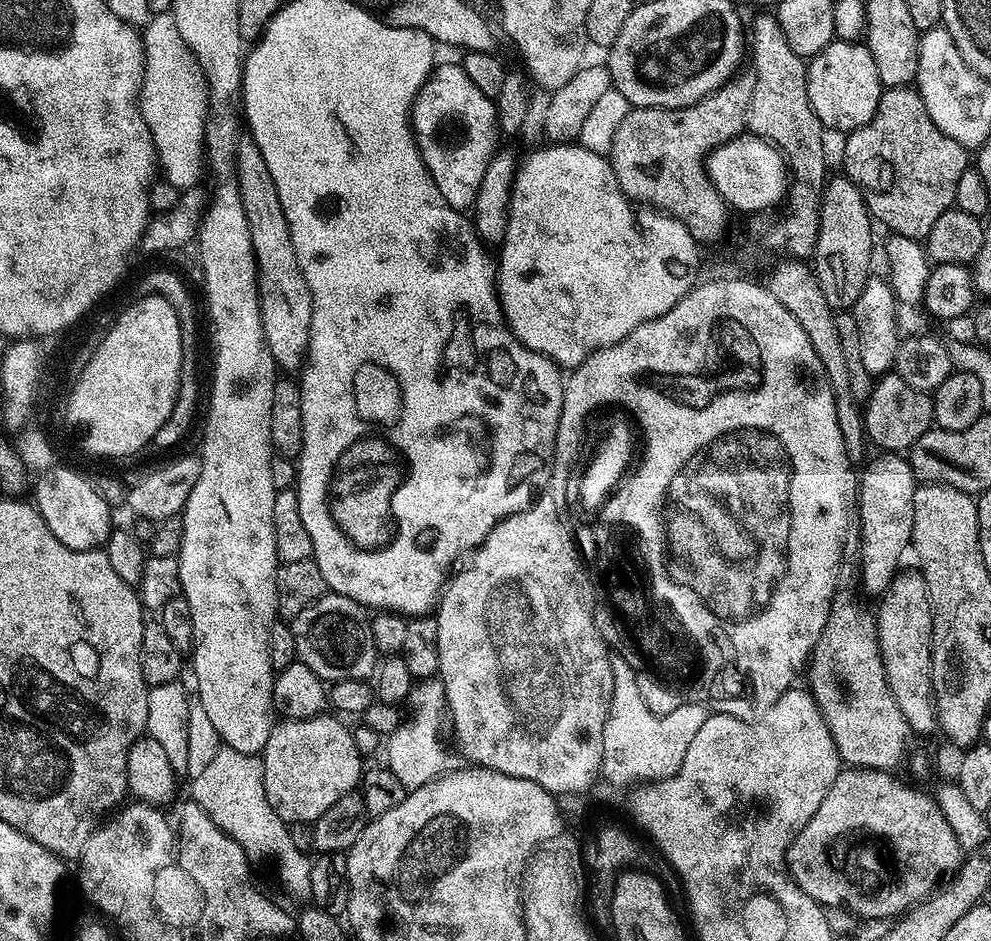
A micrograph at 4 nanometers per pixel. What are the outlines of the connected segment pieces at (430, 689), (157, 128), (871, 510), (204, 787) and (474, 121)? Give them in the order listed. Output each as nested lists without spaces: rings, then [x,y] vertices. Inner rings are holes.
[[[439,675],[427,676],[424,680],[413,683],[412,693],[408,695],[407,707],[412,707],[412,717],[399,724],[386,740],[386,752],[388,748],[387,767],[411,790],[420,788],[423,784],[429,784],[445,771],[444,748],[440,745],[440,736],[436,731],[440,728],[440,716],[442,720],[442,705],[444,704],[444,683]]]
[[[158,12],[143,25],[144,81],[140,87],[140,113],[152,135],[156,158],[163,179],[178,189],[195,188],[201,183],[200,175],[206,172],[206,129],[210,124],[208,84],[195,54],[186,46],[182,34],[178,34],[178,22],[171,12]]]
[[[880,454],[877,460],[872,460],[858,476],[858,508],[860,504],[860,576],[864,579],[864,588],[873,598],[879,597],[888,588],[888,584],[901,567],[900,559],[904,551],[909,551],[912,542],[912,527],[914,526],[914,494],[918,487],[916,476],[907,459],[900,454]]]
[[[219,747],[208,767],[191,781],[191,799],[228,836],[233,836],[242,846],[249,861],[269,860],[276,871],[280,888],[300,906],[307,905],[312,898],[310,870],[312,860],[309,853],[294,846],[292,829],[270,806],[266,798],[264,762],[259,755],[242,754],[233,748]]]
[[[459,63],[444,64],[428,77],[415,100],[410,113],[412,134],[420,151],[426,170],[434,178],[442,198],[450,206],[468,210],[476,203],[478,186],[482,186],[482,174],[490,166],[498,151],[498,121],[493,97],[482,94],[470,78],[466,78]]]

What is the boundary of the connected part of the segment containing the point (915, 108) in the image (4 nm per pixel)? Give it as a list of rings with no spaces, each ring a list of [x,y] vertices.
[[[905,86],[902,88],[884,88],[880,93],[880,101],[878,102],[878,110],[872,113],[872,117],[866,120],[860,128],[855,128],[853,132],[847,133],[846,136],[846,152],[843,175],[853,180],[859,188],[863,190],[864,204],[869,212],[872,213],[873,221],[885,224],[889,229],[889,233],[897,236],[905,236],[911,240],[927,241],[930,230],[934,230],[934,222],[938,222],[938,218],[942,218],[942,214],[946,214],[946,210],[953,207],[956,203],[956,191],[958,190],[958,178],[962,178],[962,174],[969,171],[970,168],[970,152],[969,149],[963,148],[958,142],[954,142],[954,138],[950,138],[946,134],[942,134],[942,130],[938,130],[938,126],[934,126],[934,122],[930,118],[930,114],[926,110],[926,102],[922,102],[919,91],[915,87]]]

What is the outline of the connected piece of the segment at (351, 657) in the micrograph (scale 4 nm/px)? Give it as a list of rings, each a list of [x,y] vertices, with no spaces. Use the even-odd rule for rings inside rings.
[[[335,594],[321,596],[310,606],[306,606],[306,610],[302,610],[302,614],[298,614],[290,621],[299,663],[310,666],[310,670],[314,670],[314,674],[318,674],[325,682],[368,680],[378,668],[378,653],[374,638],[371,637],[371,624],[369,613],[350,598]]]

